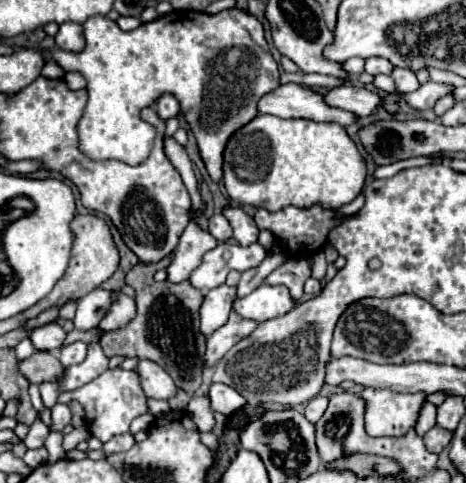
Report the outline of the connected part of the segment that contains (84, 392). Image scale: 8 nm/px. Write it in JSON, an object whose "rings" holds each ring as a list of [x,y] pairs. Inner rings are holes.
{"rings":[[[112,368],[94,378],[92,382],[84,384],[82,388],[74,391],[61,392],[58,397],[58,403],[69,403],[69,399],[76,399],[86,412],[86,424],[90,428],[90,434],[98,438],[100,442],[108,442],[112,436],[128,432],[130,424],[136,416],[146,414],[146,396],[140,390],[138,374],[134,370],[122,370],[122,368]]]}

